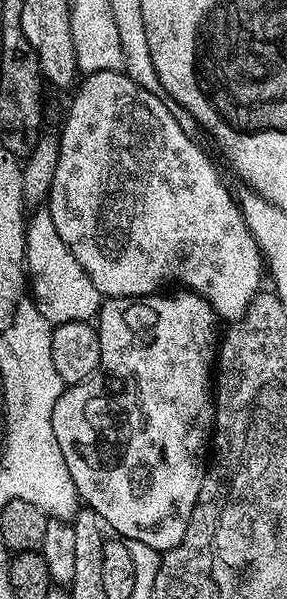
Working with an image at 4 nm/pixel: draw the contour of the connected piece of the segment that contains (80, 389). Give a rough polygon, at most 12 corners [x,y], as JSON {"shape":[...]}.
{"shape":[[198,293],[111,300],[50,408],[78,496],[162,551],[214,419]]}

